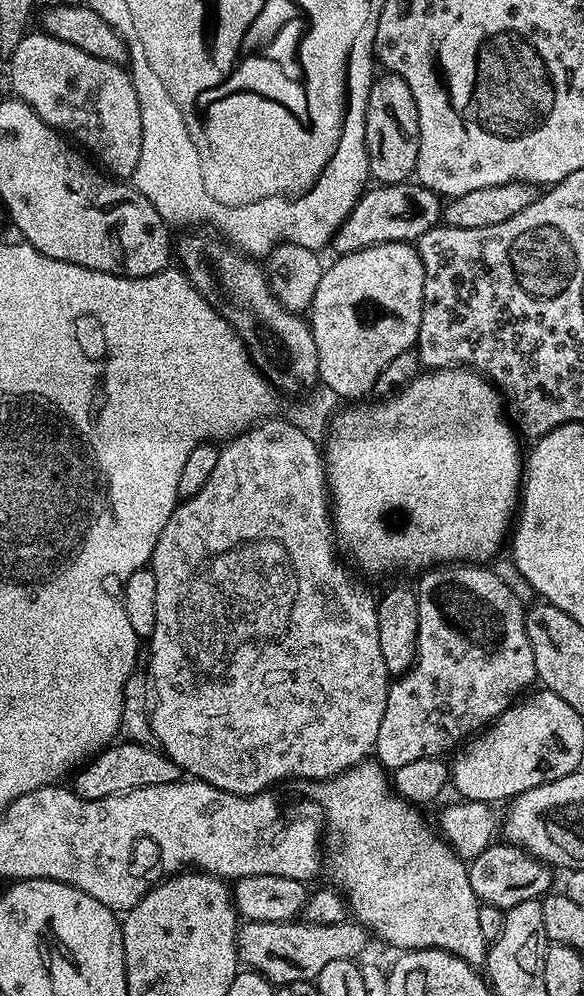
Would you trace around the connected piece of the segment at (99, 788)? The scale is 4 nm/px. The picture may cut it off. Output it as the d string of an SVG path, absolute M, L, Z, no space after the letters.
M113 742L91 757L75 773L75 776L76 795L84 800L101 800L111 796L121 796L130 790L138 790L146 786L174 784L181 779L182 773L178 765L170 757L165 756L159 747L147 748L131 742Z

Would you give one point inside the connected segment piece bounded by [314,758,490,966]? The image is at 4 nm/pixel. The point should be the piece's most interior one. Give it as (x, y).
(406, 885)

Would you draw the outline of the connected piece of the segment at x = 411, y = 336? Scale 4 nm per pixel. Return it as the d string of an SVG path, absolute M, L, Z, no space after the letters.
M408 242L375 244L335 258L337 260L324 269L310 309L314 346L318 346L318 380L321 385L334 390L339 398L356 402L375 389L380 372L398 354L415 349L424 309L424 267L415 247Z

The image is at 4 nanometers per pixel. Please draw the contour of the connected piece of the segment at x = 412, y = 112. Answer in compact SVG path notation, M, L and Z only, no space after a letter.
M394 72L377 75L366 106L366 150L371 179L377 185L405 183L415 173L419 141L418 106L410 86Z

